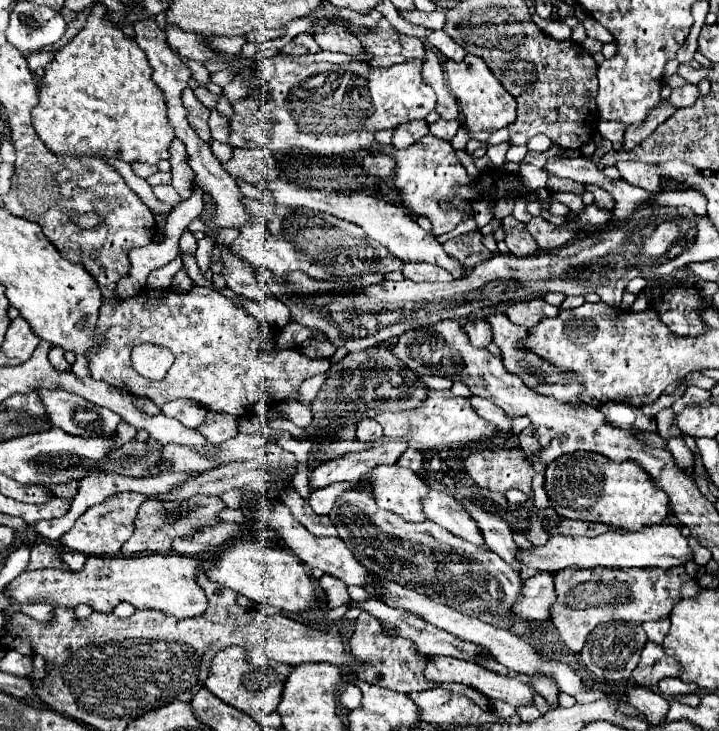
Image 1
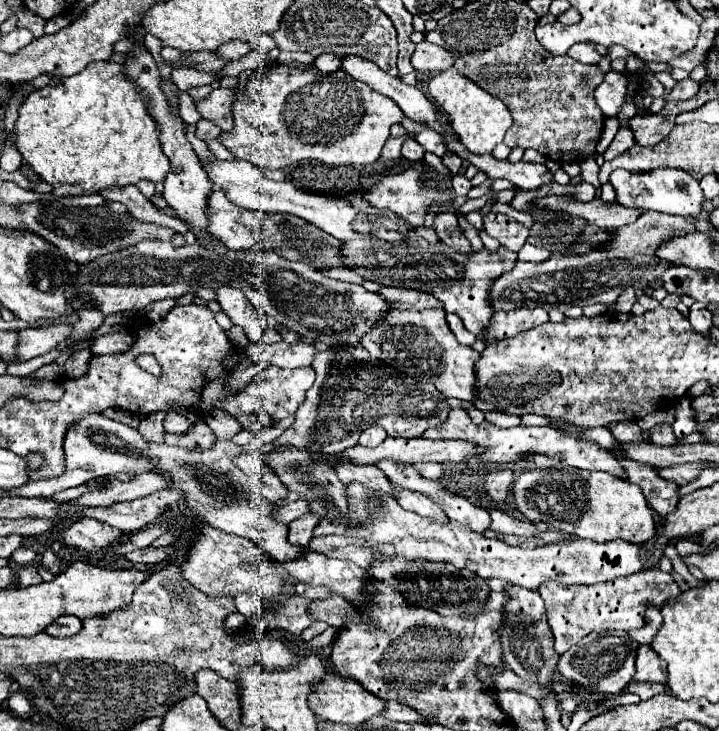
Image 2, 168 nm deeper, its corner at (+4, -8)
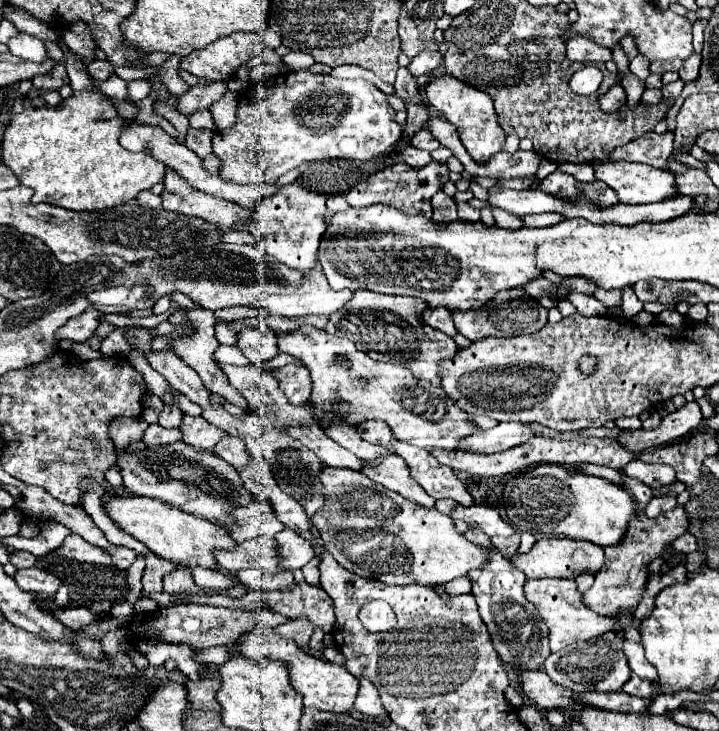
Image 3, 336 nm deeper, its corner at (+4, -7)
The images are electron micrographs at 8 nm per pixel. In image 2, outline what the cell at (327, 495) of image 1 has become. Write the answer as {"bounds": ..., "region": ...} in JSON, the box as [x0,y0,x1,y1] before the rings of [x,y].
{"bounds":[289,512,319,546],"region":[[[311,512],[293,520],[289,524],[289,542],[299,546],[309,546],[309,540],[313,538],[313,530],[317,524],[319,524],[319,514],[311,514]]]}

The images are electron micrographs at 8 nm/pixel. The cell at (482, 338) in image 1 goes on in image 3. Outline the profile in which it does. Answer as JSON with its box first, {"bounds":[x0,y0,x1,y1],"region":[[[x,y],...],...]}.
{"bounds":[421,307,457,335],"region":[[[429,307],[421,313],[421,319],[425,325],[443,331],[445,335],[455,335],[457,329],[453,325],[453,317],[445,307]]]}

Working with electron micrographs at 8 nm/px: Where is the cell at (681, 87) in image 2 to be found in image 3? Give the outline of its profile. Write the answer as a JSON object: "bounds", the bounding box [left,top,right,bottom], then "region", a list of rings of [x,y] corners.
{"bounds":[679,53,701,83],"region":[[[691,53],[691,57],[687,57],[683,61],[683,67],[679,69],[679,75],[685,83],[693,81],[695,77],[699,77],[699,65],[701,65],[701,53]]]}

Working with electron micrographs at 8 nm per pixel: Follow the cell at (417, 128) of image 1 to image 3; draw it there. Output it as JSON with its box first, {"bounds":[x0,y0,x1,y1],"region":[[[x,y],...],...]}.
{"bounds":[403,145,431,169],"region":[[[407,145],[403,149],[403,161],[407,165],[411,165],[413,169],[421,169],[423,165],[429,165],[431,163],[431,155],[427,151],[423,151],[423,149],[417,149],[413,145]]]}

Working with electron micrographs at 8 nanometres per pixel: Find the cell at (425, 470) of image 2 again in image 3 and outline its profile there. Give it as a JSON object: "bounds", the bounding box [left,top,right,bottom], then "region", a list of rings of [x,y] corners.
{"bounds":[391,438,475,507],"region":[[[393,438],[391,441],[392,450],[405,459],[409,469],[411,469],[411,477],[421,483],[421,487],[435,499],[453,499],[463,507],[471,507],[475,505],[471,493],[467,491],[467,487],[457,479],[457,475],[447,469],[441,467],[439,461],[435,461],[435,457],[431,457],[425,449],[421,449],[399,441]]]}

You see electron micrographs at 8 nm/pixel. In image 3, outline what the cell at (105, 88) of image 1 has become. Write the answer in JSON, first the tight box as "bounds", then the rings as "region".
{"bounds":[3,91,165,211],"region":[[[75,91],[71,99],[63,99],[59,107],[47,107],[41,97],[25,99],[23,111],[11,117],[3,139],[3,163],[19,177],[25,187],[35,191],[33,203],[49,203],[71,211],[103,211],[117,205],[125,205],[141,191],[151,189],[165,177],[165,165],[153,159],[147,151],[131,153],[119,145],[125,119],[117,117],[117,111],[107,95],[101,91]]]}

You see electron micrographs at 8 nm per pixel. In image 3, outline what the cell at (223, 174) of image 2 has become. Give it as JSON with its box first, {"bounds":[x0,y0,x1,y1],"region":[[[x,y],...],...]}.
{"bounds":[119,119,277,209],"region":[[[137,119],[129,121],[127,123],[127,129],[123,129],[121,137],[119,137],[121,145],[129,151],[147,151],[151,153],[157,161],[165,163],[167,167],[171,167],[179,177],[183,177],[185,181],[191,181],[191,185],[195,185],[195,189],[199,191],[205,191],[209,195],[215,195],[215,197],[221,197],[221,199],[227,199],[227,201],[235,201],[239,203],[241,207],[247,207],[247,209],[253,209],[257,205],[257,201],[263,197],[263,195],[271,195],[277,191],[275,185],[237,185],[237,183],[229,183],[229,181],[223,181],[219,177],[219,173],[207,173],[203,169],[203,161],[191,151],[187,149],[183,143],[177,143],[173,137],[169,137],[161,127],[153,127],[153,125],[145,125],[145,123],[139,123]]]}

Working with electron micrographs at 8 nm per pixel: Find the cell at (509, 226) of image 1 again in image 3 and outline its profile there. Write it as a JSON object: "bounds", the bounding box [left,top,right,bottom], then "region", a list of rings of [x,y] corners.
{"bounds":[493,209,523,229],"region":[[[493,209],[493,217],[495,217],[495,225],[501,229],[521,229],[523,221],[511,213],[503,213],[503,209]]]}

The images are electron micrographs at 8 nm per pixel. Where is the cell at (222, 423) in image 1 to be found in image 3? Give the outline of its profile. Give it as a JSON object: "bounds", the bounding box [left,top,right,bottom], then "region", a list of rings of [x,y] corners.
{"bounds":[143,425,181,447],"region":[[[149,425],[145,435],[143,435],[143,443],[147,447],[151,445],[167,445],[167,443],[175,443],[181,439],[181,431],[179,429],[165,429],[161,425]]]}

